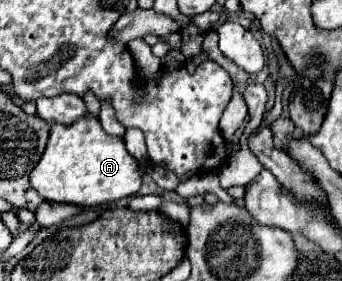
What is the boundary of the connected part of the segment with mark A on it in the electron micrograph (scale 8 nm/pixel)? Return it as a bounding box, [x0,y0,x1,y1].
[29,117,141,207]

